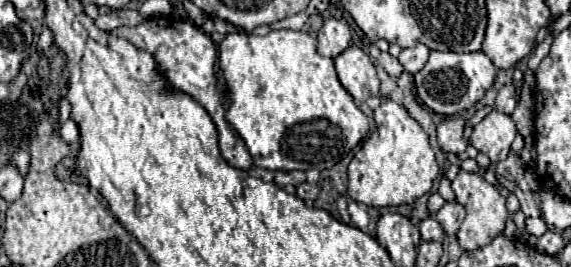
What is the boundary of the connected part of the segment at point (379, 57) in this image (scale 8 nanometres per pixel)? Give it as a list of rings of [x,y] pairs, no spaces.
[[[365,44],[367,52],[371,54],[371,58],[375,58],[383,68],[385,72],[391,76],[391,78],[399,78],[403,74],[403,66],[399,64],[397,58],[393,58],[389,52],[381,52],[375,44]]]

